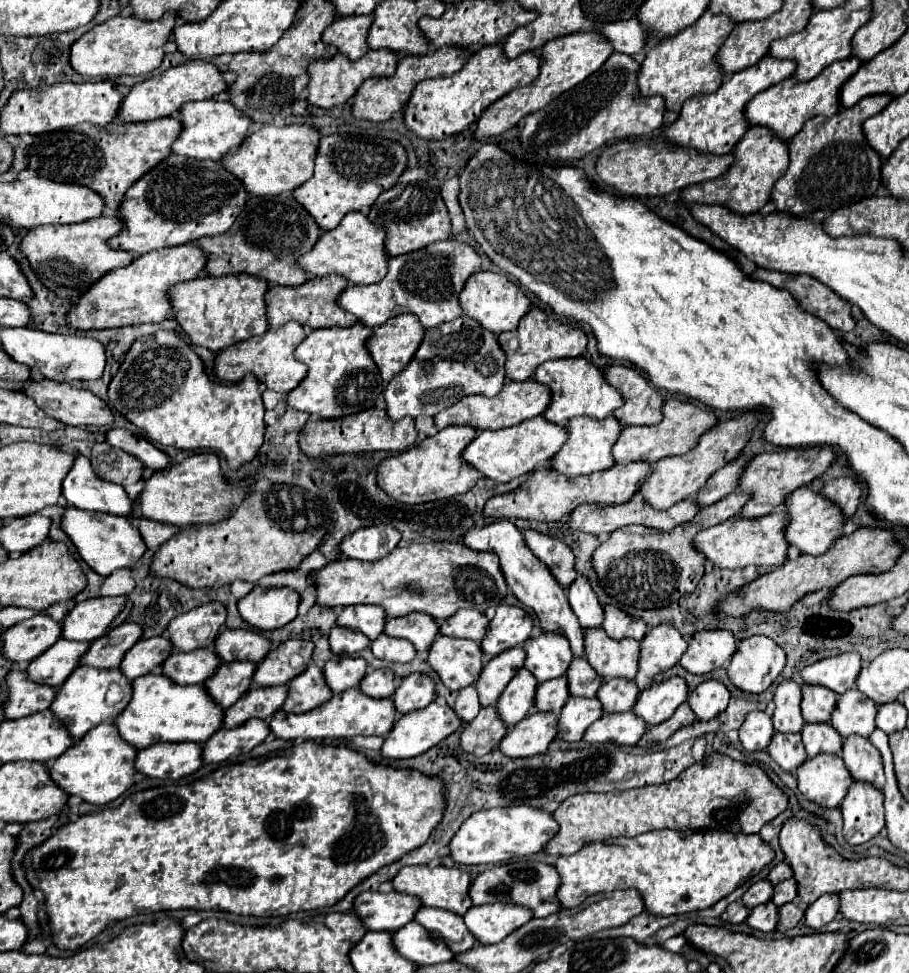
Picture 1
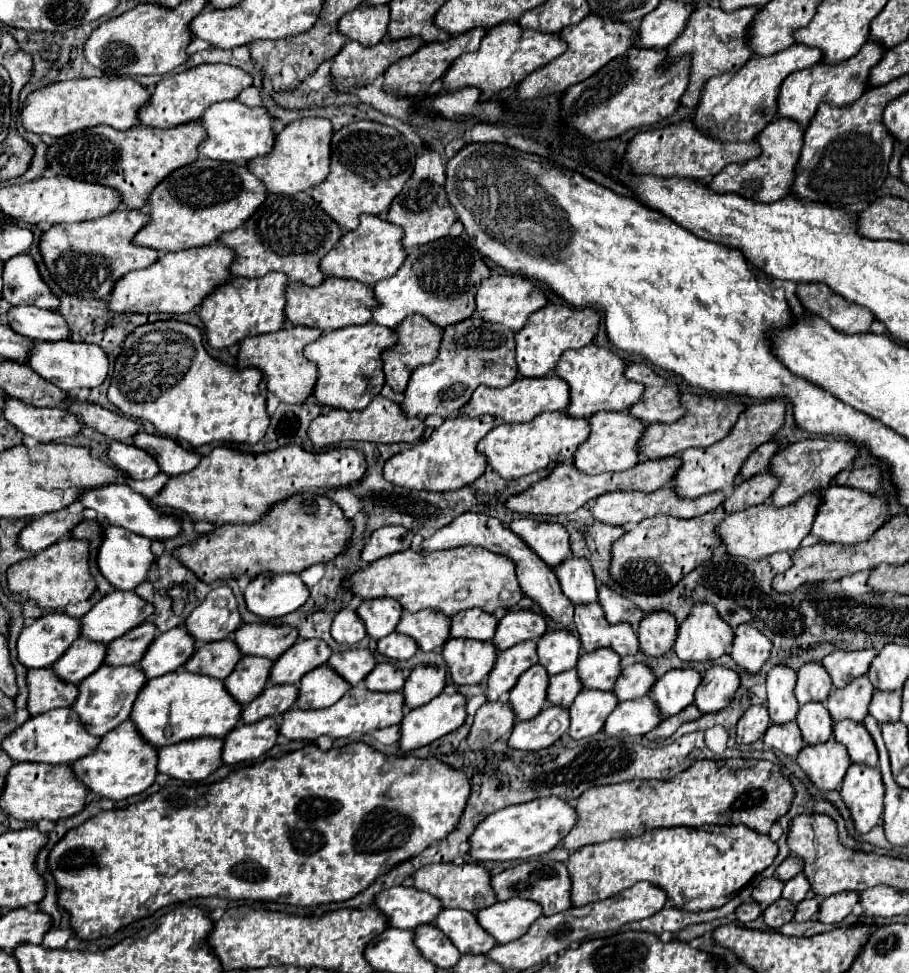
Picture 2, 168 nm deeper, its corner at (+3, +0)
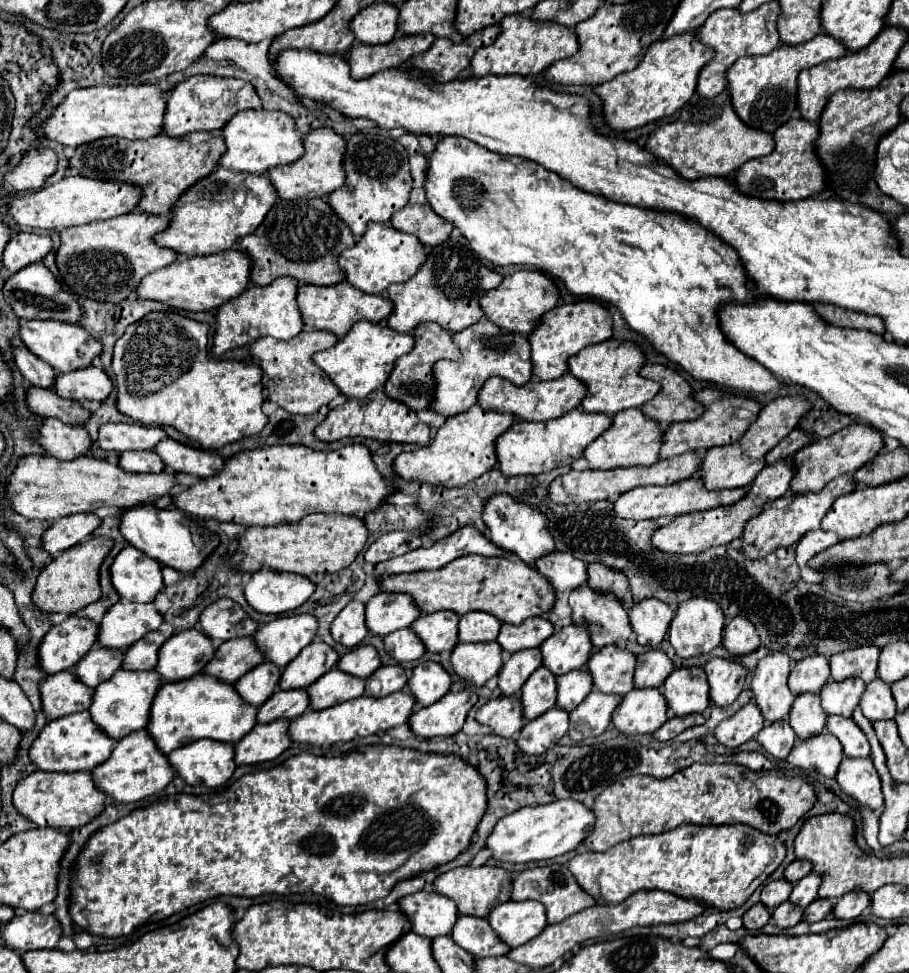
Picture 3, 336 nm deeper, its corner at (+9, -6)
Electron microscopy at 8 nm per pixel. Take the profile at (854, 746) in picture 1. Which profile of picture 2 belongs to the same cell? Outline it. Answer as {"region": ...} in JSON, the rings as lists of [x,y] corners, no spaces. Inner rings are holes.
{"region":[[[852,721],[836,723],[834,737],[838,743],[842,743],[848,749],[852,763],[860,763],[860,765],[868,765],[868,767],[878,765],[876,745],[874,745],[872,737],[868,735],[868,731],[864,729],[864,725],[858,725]]]}

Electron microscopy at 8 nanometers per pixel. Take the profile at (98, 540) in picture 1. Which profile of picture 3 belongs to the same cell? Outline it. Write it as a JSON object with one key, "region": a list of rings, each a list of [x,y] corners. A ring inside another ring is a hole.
{"region":[[[126,545],[112,563],[112,583],[126,601],[150,603],[164,589],[162,567],[146,553]]]}

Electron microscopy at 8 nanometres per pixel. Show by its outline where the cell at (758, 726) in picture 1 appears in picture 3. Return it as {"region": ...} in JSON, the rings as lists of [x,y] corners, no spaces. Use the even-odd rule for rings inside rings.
{"region":[[[744,705],[732,717],[724,719],[716,729],[714,737],[726,747],[740,747],[742,743],[754,739],[764,727],[764,717],[756,705]]]}

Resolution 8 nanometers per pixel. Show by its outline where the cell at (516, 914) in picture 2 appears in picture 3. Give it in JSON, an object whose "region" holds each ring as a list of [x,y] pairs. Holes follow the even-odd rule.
{"region":[[[508,901],[490,911],[488,923],[502,941],[510,947],[520,947],[546,929],[546,907],[538,901]]]}

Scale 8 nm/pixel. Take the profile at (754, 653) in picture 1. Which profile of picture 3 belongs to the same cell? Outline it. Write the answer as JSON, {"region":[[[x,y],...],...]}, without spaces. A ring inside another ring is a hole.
{"region":[[[736,615],[724,627],[722,645],[732,655],[746,655],[746,653],[752,653],[760,645],[760,637],[758,637],[758,631],[754,629],[754,625],[746,617]]]}

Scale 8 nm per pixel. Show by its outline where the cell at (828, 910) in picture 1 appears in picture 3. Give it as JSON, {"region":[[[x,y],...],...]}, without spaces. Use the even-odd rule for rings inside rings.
{"region":[[[850,891],[834,905],[834,917],[838,919],[856,919],[870,905],[870,895],[866,891]]]}

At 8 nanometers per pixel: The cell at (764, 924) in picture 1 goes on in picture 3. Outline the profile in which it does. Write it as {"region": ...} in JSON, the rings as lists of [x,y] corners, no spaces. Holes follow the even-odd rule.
{"region":[[[786,901],[782,903],[778,909],[772,911],[772,919],[774,923],[780,927],[780,929],[786,929],[786,927],[794,927],[796,923],[800,923],[804,917],[804,909]]]}

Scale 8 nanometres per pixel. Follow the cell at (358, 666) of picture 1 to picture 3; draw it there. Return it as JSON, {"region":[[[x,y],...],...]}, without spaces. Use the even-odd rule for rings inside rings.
{"region":[[[374,645],[354,647],[354,651],[348,651],[338,661],[340,671],[352,673],[352,675],[362,677],[362,679],[368,679],[378,667],[380,667],[380,655],[378,655]]]}

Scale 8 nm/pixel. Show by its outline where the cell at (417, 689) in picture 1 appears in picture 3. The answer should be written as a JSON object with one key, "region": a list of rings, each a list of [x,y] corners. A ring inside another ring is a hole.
{"region":[[[424,661],[420,663],[414,671],[412,677],[408,679],[410,693],[416,697],[418,705],[428,707],[442,699],[452,685],[452,675],[434,661]]]}

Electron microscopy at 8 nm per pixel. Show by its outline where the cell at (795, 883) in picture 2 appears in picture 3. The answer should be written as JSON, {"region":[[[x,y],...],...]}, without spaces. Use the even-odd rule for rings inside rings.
{"region":[[[818,873],[806,875],[804,879],[800,879],[794,885],[794,891],[790,895],[790,901],[794,901],[794,905],[802,905],[802,909],[806,909],[818,897],[820,883],[822,883],[822,877]]]}

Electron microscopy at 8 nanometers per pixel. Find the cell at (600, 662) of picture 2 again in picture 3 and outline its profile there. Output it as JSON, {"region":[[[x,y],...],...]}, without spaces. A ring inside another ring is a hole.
{"region":[[[606,645],[592,653],[588,669],[594,679],[594,689],[602,693],[626,695],[634,685],[636,655],[620,645]]]}

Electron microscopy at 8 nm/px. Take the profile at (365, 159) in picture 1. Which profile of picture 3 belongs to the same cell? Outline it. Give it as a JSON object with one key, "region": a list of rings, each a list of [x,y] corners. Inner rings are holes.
{"region":[[[356,133],[348,139],[344,169],[348,173],[348,185],[330,193],[328,201],[334,213],[338,213],[338,217],[342,217],[346,225],[350,225],[356,239],[360,239],[366,233],[368,221],[386,223],[398,209],[406,205],[408,195],[412,191],[408,153],[398,141],[388,135]]]}

